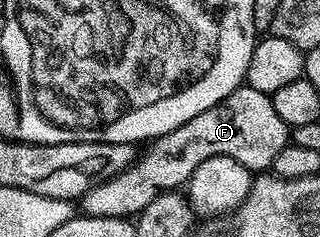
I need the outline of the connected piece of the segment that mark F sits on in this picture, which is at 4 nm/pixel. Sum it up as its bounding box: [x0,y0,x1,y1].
[80,85,292,218]

